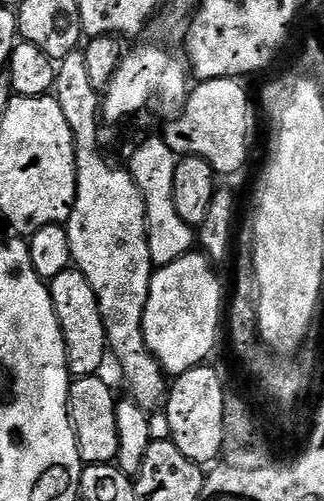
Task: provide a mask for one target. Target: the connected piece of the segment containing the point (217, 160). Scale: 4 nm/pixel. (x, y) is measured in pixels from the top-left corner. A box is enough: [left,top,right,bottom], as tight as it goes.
[164,77,254,174]

